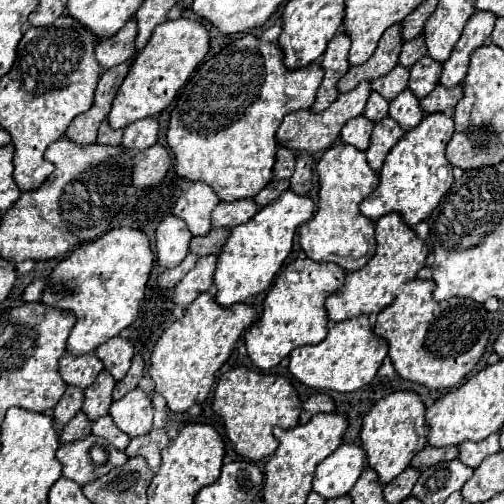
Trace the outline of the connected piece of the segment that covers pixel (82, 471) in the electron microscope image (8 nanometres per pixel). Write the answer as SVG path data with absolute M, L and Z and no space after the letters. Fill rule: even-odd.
M89 435L85 441L75 441L69 445L61 445L57 449L57 459L63 465L61 475L79 483L79 485L87 485L97 481L97 477L103 477L105 473L109 473L115 467L121 467L127 461L127 455L119 449L115 449L113 445L109 445L109 441L105 441L103 437L95 437ZM93 447L103 447L109 455L109 461L105 465L95 465L89 451Z

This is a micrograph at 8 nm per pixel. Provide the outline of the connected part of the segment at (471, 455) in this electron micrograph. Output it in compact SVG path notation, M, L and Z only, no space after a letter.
M493 433L487 439L479 441L479 443L461 443L459 445L459 461L465 465L471 465L471 469L479 467L481 461L493 453L497 453L499 447L499 435Z

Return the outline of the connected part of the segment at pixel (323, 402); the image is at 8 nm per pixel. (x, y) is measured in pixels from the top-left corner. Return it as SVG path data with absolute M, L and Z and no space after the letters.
M315 393L303 403L299 423L307 423L317 413L333 413L333 411L335 411L333 399L329 395L325 395L325 393Z

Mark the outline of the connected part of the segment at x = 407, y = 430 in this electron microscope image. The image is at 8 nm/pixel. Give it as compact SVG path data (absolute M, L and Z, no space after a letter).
M397 391L381 401L377 401L369 413L363 417L361 425L361 447L365 449L365 461L367 465L377 473L381 485L387 485L391 479L395 479L425 447L427 439L427 427L425 427L425 405L413 391Z

